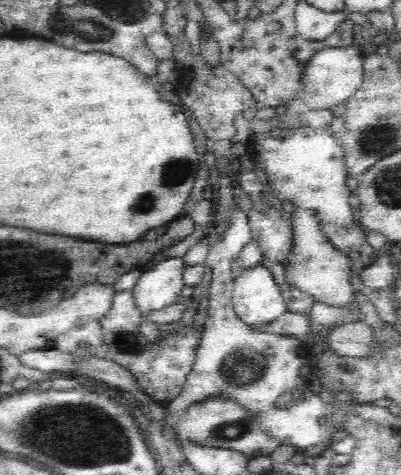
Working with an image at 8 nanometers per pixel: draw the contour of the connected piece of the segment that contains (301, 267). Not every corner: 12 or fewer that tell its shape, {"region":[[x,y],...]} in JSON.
{"region":[[295,207],[285,281],[316,302],[356,307],[348,256],[313,210]]}

